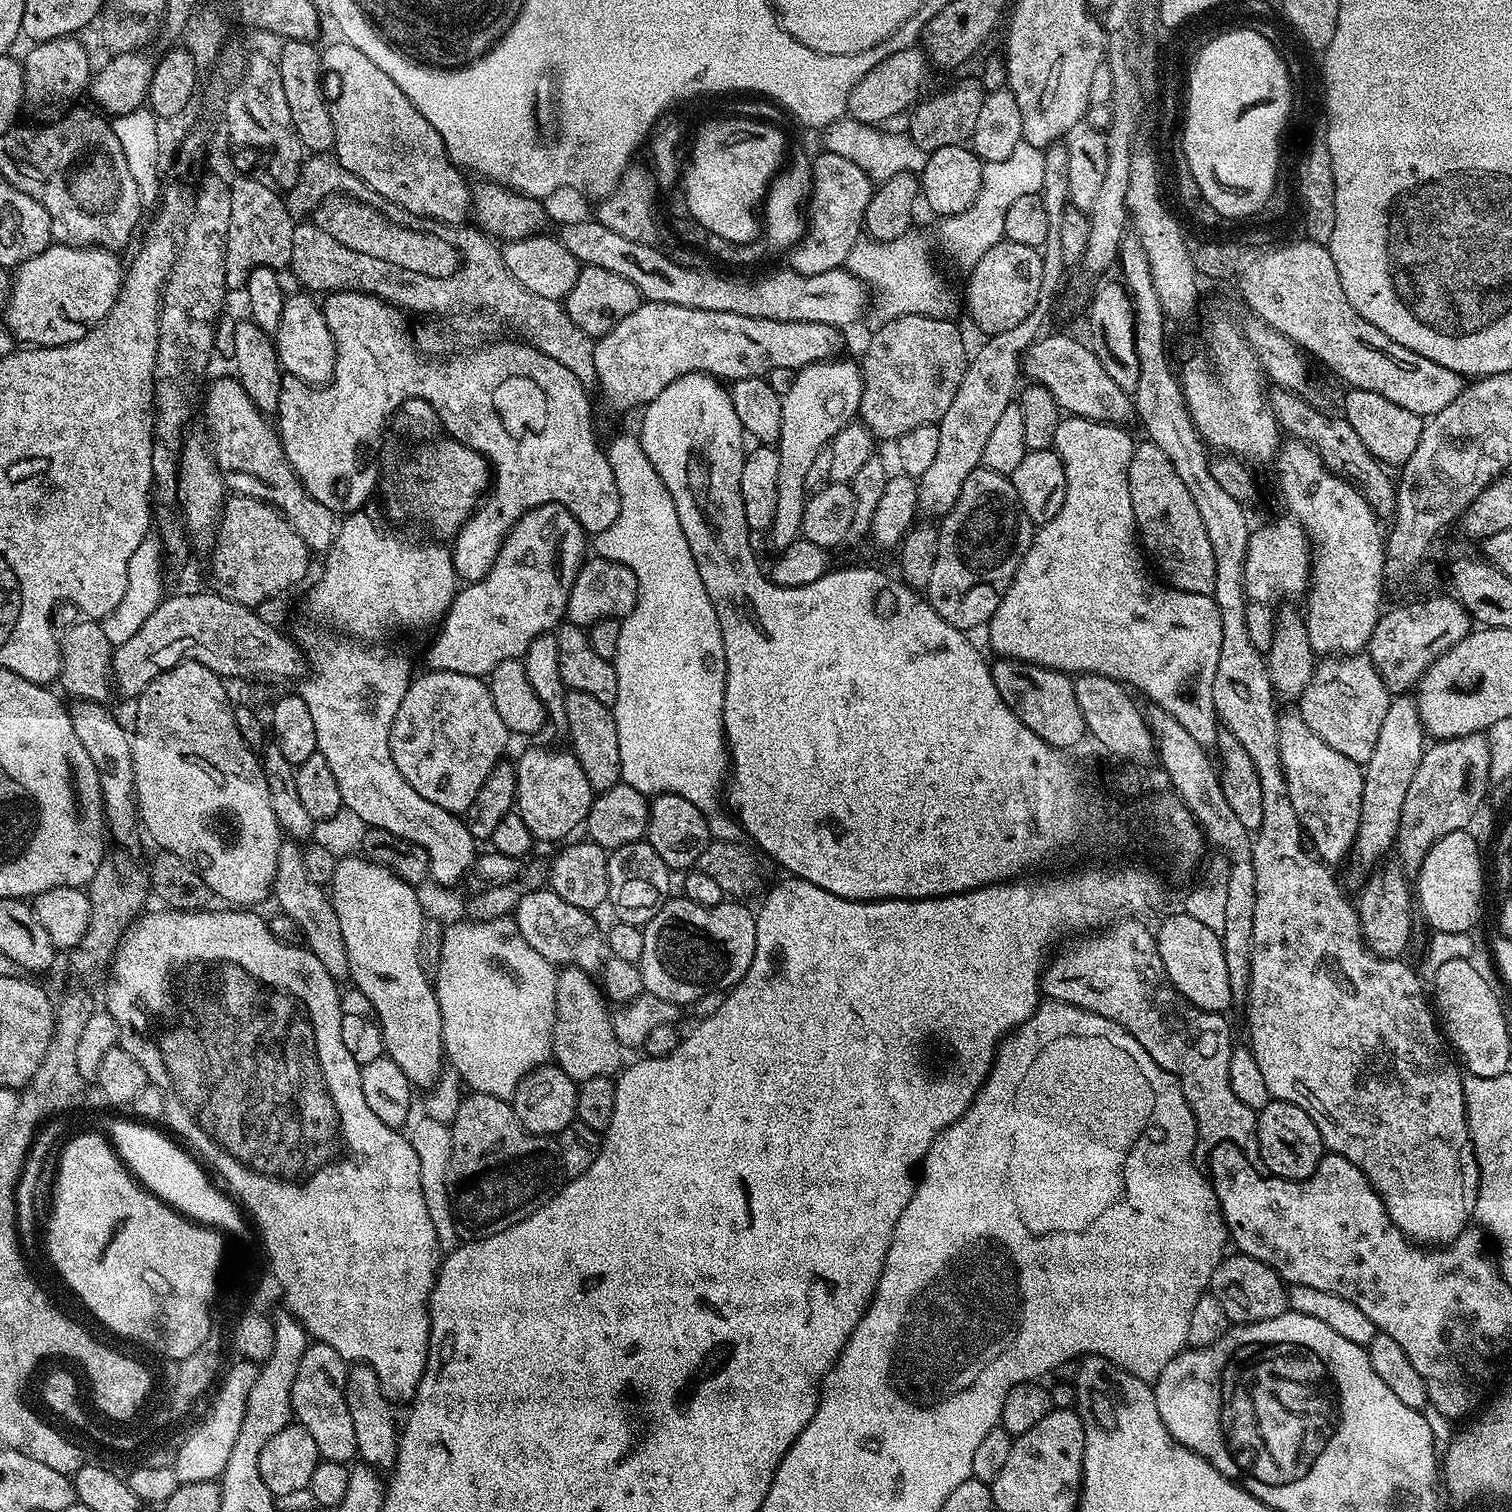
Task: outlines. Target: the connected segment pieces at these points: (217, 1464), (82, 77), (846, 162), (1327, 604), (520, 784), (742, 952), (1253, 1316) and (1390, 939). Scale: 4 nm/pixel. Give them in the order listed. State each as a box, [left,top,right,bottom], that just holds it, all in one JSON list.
[[171,1360,259,1484],[22,35,94,122],[790,151,874,274],[1274,438,1386,658],[514,748,594,842],[639,898,756,1006],[1210,1254,1289,1325],[1355,863,1414,960]]

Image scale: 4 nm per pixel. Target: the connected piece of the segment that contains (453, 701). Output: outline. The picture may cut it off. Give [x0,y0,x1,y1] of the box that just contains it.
[390,670,510,814]

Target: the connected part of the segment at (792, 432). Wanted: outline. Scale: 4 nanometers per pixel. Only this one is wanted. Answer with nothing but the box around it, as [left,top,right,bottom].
[766,358,864,550]

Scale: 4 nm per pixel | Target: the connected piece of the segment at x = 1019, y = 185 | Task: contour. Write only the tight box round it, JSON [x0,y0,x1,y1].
[940,143,1046,266]

